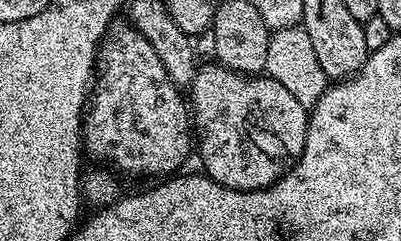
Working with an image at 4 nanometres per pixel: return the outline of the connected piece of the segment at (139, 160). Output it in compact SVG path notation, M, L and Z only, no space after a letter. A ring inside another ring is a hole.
M132 25L124 26L114 26L106 34L105 38L101 40L101 46L97 49L95 78L91 83L91 94L87 99L87 110L83 115L83 147L87 152L88 158L90 155L91 158L98 159L101 163L106 163L106 165L101 164L106 168L114 167L115 170L122 171L125 175L161 175L157 177L169 177L184 168L181 166L184 165L185 158L189 155L189 150L194 150L195 139L191 134L191 111L187 106L187 99L183 94L182 88L171 81L171 77L167 73L163 61L159 61L159 53L155 53L155 45L151 45L151 41L147 41L147 37L143 37L143 33L136 31Z

